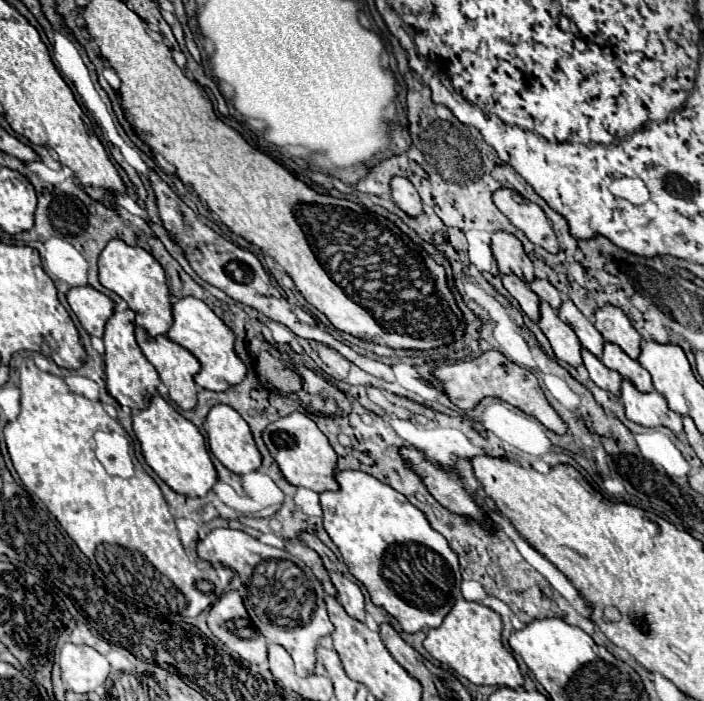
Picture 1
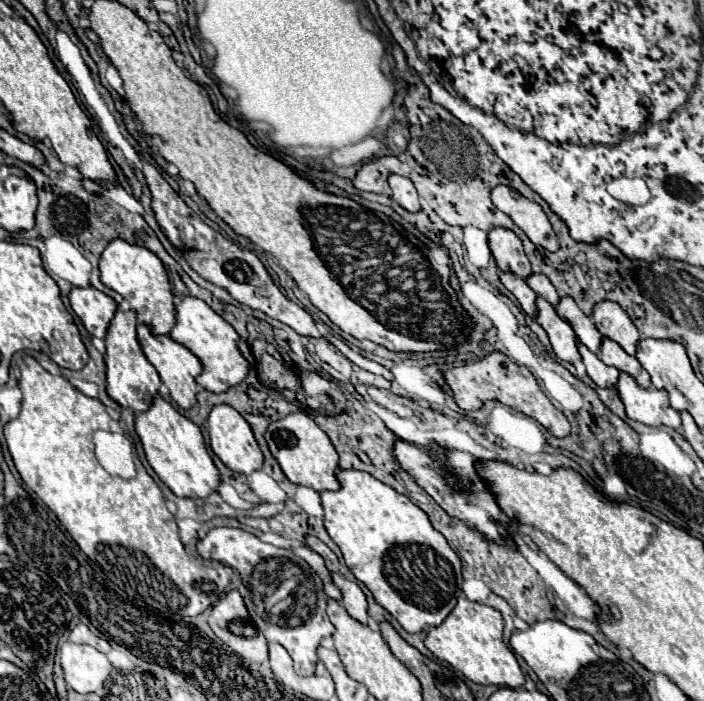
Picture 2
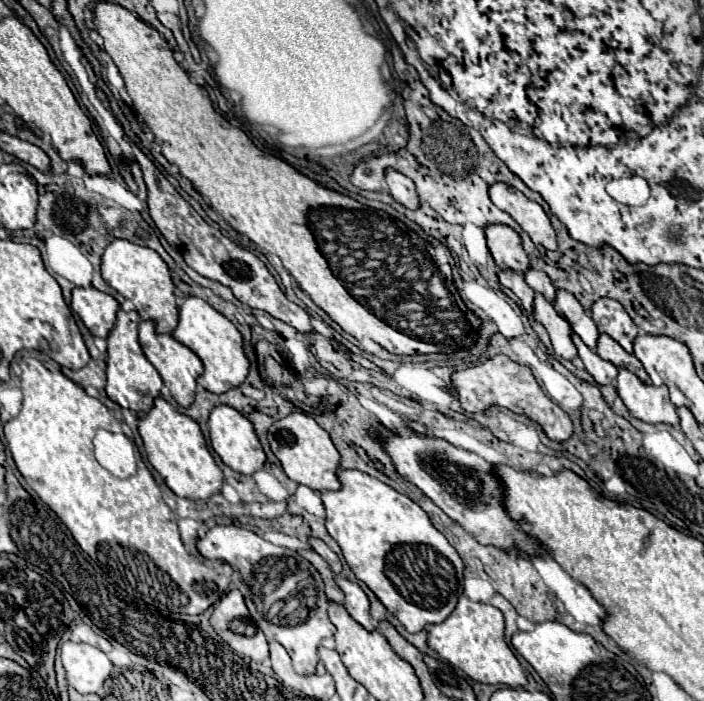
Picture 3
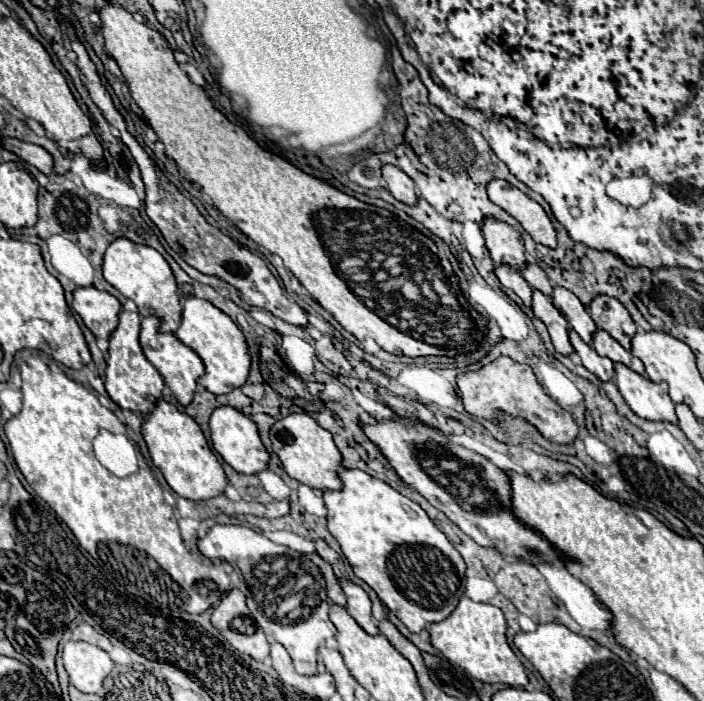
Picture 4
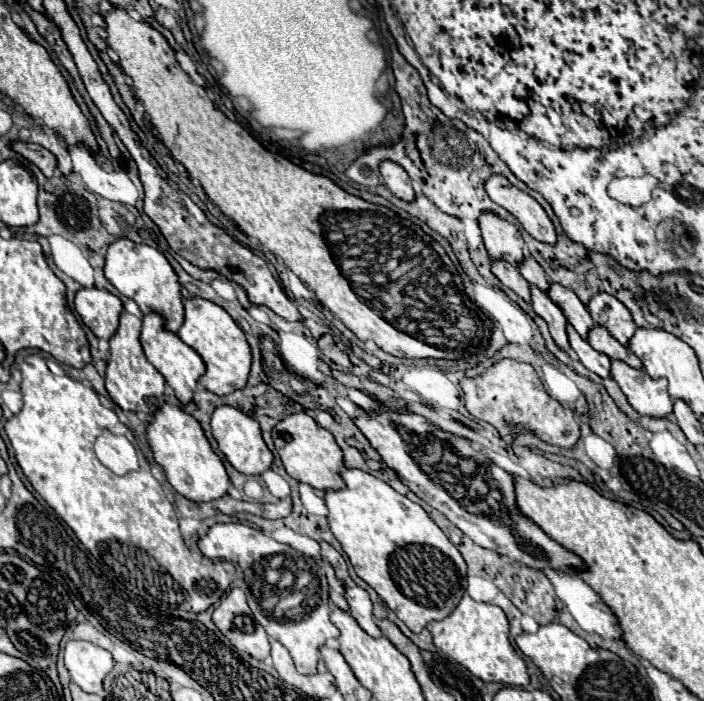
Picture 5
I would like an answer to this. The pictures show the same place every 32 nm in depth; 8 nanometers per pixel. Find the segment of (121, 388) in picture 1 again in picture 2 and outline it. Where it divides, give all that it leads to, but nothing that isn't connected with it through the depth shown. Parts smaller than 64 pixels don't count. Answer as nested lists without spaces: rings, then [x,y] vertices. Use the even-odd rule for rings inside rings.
[[[116,312],[114,320],[110,322],[108,334],[106,334],[106,392],[108,396],[118,402],[122,408],[130,408],[134,412],[146,412],[158,394],[158,388],[162,384],[156,368],[144,358],[144,352],[136,338],[136,312]]]

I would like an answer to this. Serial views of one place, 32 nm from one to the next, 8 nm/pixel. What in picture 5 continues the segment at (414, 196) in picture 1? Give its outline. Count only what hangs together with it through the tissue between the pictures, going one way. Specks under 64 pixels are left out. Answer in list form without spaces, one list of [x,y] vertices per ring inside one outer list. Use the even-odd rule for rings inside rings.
[[[384,160],[380,164],[380,176],[384,180],[384,184],[388,186],[388,190],[392,194],[396,194],[398,198],[410,202],[414,200],[414,190],[412,190],[412,184],[410,184],[410,178],[406,174],[406,170],[398,164],[398,162],[392,162],[392,160]]]

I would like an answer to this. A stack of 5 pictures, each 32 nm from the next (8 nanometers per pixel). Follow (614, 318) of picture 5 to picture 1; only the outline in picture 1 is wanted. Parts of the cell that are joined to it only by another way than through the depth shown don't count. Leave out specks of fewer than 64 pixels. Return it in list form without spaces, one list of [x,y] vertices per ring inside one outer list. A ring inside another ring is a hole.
[[[604,304],[598,308],[594,314],[594,326],[604,340],[618,344],[630,358],[638,358],[642,336],[620,308],[614,308],[614,304]]]

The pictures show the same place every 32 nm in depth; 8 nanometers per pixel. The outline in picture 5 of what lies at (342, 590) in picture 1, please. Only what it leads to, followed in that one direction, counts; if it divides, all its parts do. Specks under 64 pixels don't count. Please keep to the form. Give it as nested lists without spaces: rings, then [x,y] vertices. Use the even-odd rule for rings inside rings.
[[[358,586],[346,588],[346,600],[348,600],[348,606],[350,606],[352,618],[356,618],[356,622],[358,622],[370,636],[380,638],[382,632],[380,632],[380,628],[378,628],[376,622],[374,622],[372,600],[370,600],[368,592],[362,590],[362,588],[358,588]]]

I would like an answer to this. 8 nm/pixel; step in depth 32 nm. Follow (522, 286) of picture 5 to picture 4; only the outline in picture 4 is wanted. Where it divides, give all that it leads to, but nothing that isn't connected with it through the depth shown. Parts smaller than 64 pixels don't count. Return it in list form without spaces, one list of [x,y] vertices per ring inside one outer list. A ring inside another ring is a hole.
[[[498,264],[498,266],[494,266],[494,274],[498,276],[502,286],[510,288],[512,292],[516,292],[522,298],[522,302],[526,306],[530,306],[530,302],[532,302],[532,288],[530,288],[530,284],[526,284],[526,280],[520,276],[520,272],[516,268],[510,268],[508,264]]]

